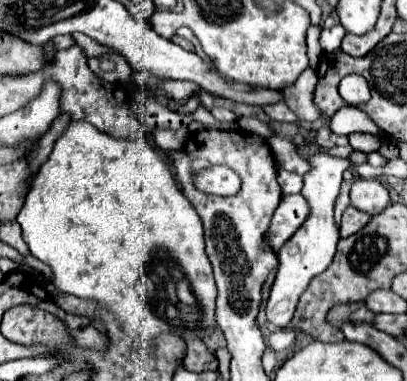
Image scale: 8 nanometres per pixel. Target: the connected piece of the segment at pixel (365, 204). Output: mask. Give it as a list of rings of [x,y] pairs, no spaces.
[[[355,179],[351,187],[351,205],[363,213],[377,215],[389,205],[389,191],[377,179]]]

